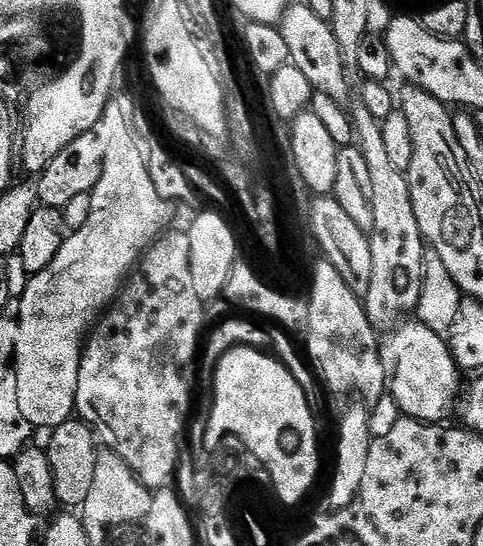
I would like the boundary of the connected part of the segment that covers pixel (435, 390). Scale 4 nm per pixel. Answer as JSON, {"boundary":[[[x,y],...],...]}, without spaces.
{"boundary":[[[420,322],[411,323],[404,323],[386,337],[385,360],[391,367],[389,392],[395,395],[395,404],[404,417],[422,420],[425,424],[439,424],[446,421],[443,419],[455,408],[461,369],[455,363],[448,341],[436,329]]]}

